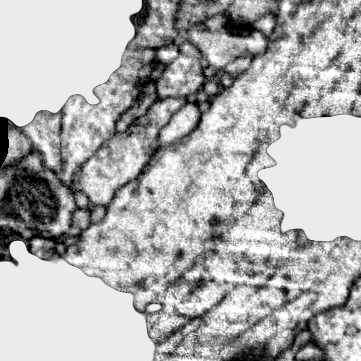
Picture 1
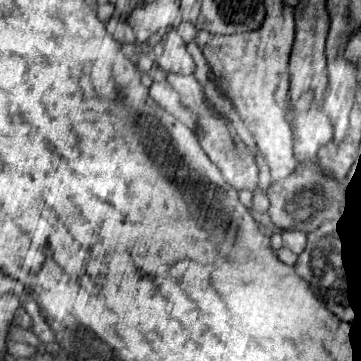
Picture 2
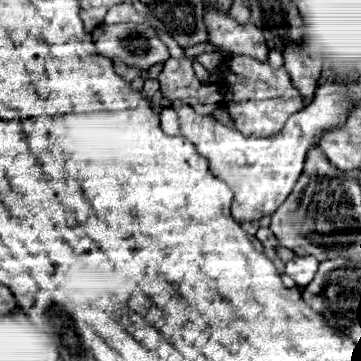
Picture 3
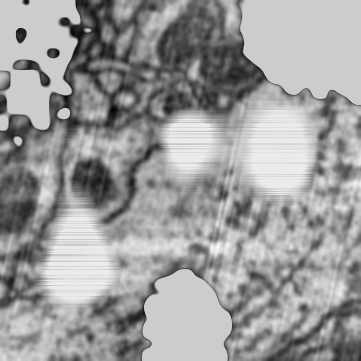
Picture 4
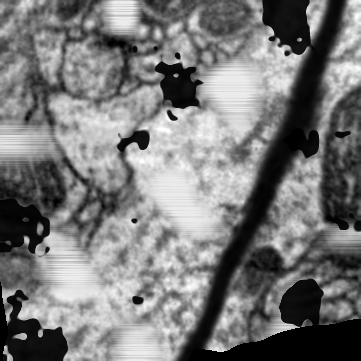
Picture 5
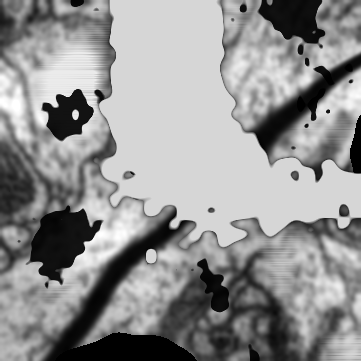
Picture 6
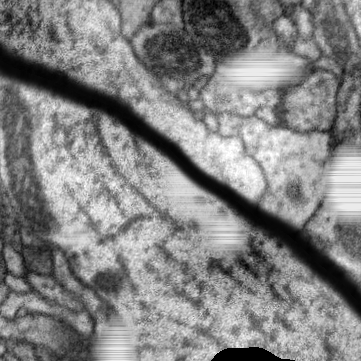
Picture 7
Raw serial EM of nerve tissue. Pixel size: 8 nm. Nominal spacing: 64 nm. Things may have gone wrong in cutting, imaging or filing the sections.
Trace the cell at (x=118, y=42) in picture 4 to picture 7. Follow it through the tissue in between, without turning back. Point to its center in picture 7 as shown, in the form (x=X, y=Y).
(x=284, y=28)

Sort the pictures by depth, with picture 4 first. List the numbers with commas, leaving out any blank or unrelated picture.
4, 7, 5, 3, 6, 1, 2

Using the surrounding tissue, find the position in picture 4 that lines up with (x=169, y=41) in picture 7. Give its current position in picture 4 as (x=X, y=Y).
(x=236, y=50)

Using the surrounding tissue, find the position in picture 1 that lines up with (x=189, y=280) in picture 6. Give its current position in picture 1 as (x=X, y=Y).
(x=254, y=335)

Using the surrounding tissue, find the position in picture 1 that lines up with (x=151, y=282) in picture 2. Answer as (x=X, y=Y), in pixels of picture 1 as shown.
(x=181, y=303)

